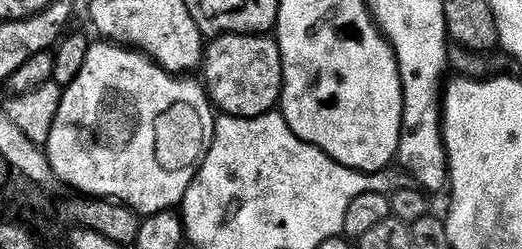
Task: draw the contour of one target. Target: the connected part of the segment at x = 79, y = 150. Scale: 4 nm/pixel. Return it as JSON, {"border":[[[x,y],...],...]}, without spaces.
{"border":[[[113,42],[91,43],[84,59],[83,68],[73,82],[64,88],[60,110],[56,114],[56,122],[52,126],[52,134],[44,145],[44,151],[51,162],[51,168],[62,180],[67,189],[75,188],[78,192],[90,198],[109,198],[111,201],[131,208],[138,214],[151,216],[157,212],[168,212],[181,205],[188,186],[192,186],[194,176],[214,141],[214,125],[216,123],[216,109],[203,85],[194,78],[179,78],[175,73],[166,72],[161,65],[150,59],[145,52],[131,50],[126,46],[119,46]]]}

